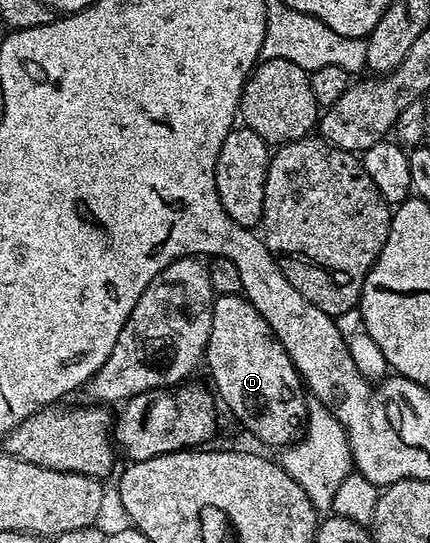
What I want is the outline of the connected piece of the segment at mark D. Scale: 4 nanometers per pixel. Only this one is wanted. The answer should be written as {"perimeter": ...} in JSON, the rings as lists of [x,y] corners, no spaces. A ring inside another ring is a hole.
{"perimeter":[[[243,293],[221,294],[212,299],[212,323],[206,355],[206,367],[217,399],[257,438],[268,446],[283,448],[301,437],[308,417],[309,399],[300,374],[294,368],[286,348],[272,335],[270,324],[250,304]]]}

